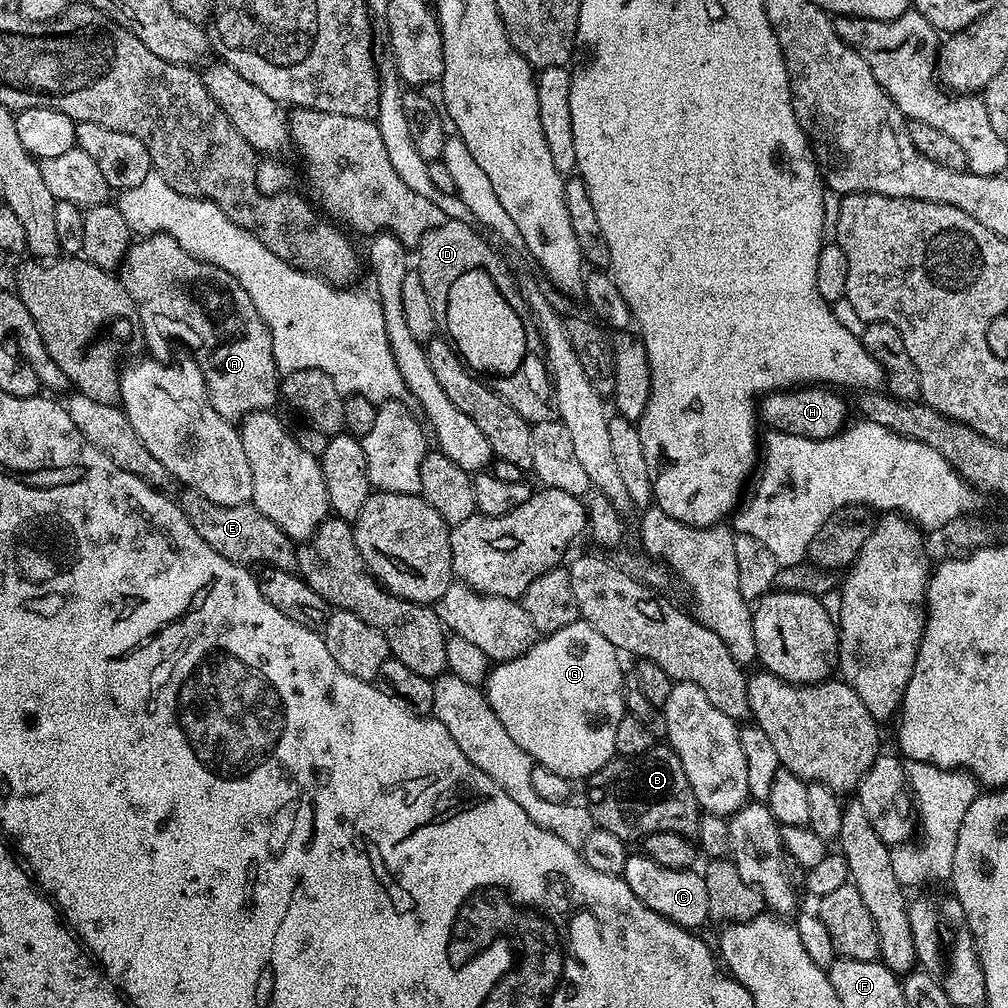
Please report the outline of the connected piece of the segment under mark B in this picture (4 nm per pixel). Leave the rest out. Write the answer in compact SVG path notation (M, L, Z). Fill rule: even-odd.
M653 746L648 751L637 756L614 758L606 766L599 768L596 773L588 777L588 797L586 803L592 810L592 817L596 827L610 830L610 834L624 836L624 824L632 832L637 832L640 838L650 832L677 832L692 838L697 835L702 809L696 803L694 790L690 790L690 782L686 782L686 770L682 770L682 762L678 762L678 754L670 746ZM624 788L632 788L632 805L624 812Z

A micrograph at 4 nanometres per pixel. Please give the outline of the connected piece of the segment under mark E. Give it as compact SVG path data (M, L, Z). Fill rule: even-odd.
M184 488L181 493L178 503L190 526L198 530L198 534L211 548L218 550L222 560L245 566L264 564L260 566L295 569L297 545L250 502L238 506L218 506L218 502L210 502L210 498L198 494L192 488Z

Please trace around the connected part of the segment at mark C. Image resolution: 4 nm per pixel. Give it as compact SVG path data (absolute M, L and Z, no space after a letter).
M632 854L628 857L622 879L642 903L670 922L689 930L699 929L699 924L709 923L706 882L699 871L686 868L670 870L666 866L658 866L658 862L654 862L649 856Z

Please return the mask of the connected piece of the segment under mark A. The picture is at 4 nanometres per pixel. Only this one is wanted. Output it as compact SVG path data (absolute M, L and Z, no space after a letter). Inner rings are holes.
M153 232L129 244L118 275L136 303L136 315L143 327L145 324L158 335L169 336L196 352L194 362L204 374L208 401L214 410L218 410L218 414L222 414L222 418L239 422L253 412L273 407L272 403L278 400L278 373L272 357L272 339L250 294L246 294L240 283L226 274L226 270L186 254L186 250L182 250L182 246L178 246L172 236L167 236L164 232Z

